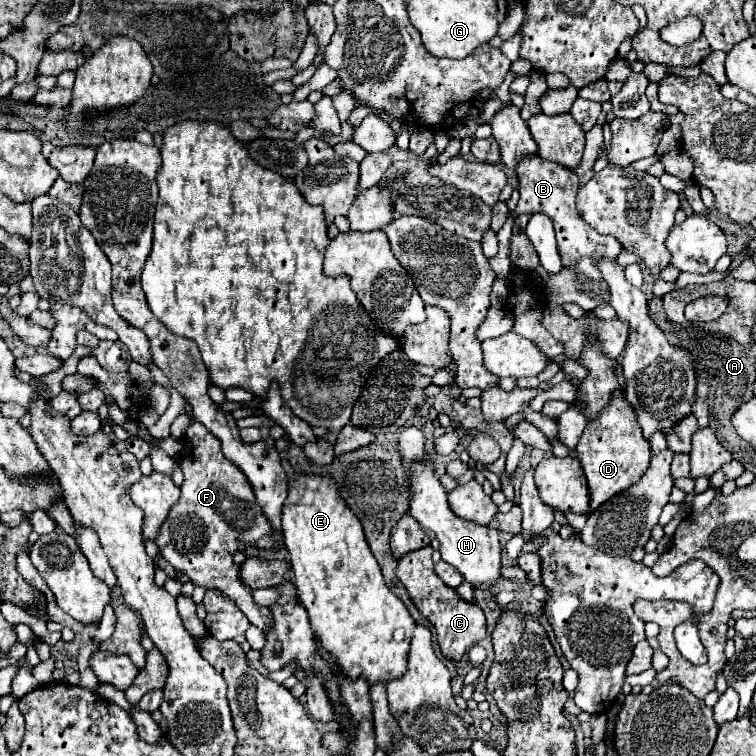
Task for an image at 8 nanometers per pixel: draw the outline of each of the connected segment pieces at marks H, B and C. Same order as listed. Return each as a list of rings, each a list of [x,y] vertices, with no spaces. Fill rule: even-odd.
[[[406,426],[398,436],[398,452],[404,460],[404,474],[408,482],[408,506],[410,516],[420,522],[424,530],[432,530],[436,538],[440,540],[440,554],[442,560],[452,564],[470,584],[482,586],[482,584],[494,584],[500,576],[500,542],[494,528],[472,524],[472,520],[460,520],[452,508],[448,508],[448,492],[444,490],[436,466],[430,458],[430,452],[426,450],[426,436],[416,426]]]
[[[524,156],[520,164],[516,166],[516,176],[518,176],[518,192],[520,192],[520,202],[512,214],[530,214],[530,212],[544,212],[550,216],[554,222],[556,230],[556,240],[558,240],[558,250],[562,256],[564,266],[574,266],[578,258],[590,256],[590,258],[616,258],[622,250],[620,242],[614,236],[604,236],[598,234],[576,210],[576,192],[578,192],[578,176],[556,164],[542,160],[540,156]]]
[[[424,546],[416,552],[408,552],[398,560],[398,580],[408,588],[408,594],[412,596],[416,608],[434,624],[436,634],[438,634],[438,646],[440,652],[446,658],[460,660],[470,646],[480,642],[486,636],[486,618],[480,606],[466,602],[456,594],[456,590],[448,588],[434,572],[434,562],[432,562],[432,546]]]

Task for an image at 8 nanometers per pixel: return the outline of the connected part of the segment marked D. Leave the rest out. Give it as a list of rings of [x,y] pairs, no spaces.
[[[616,392],[616,396],[612,396],[612,404],[608,404],[608,408],[600,412],[600,420],[584,428],[576,446],[576,454],[588,478],[592,510],[606,502],[610,496],[638,482],[638,478],[646,472],[650,464],[650,442],[644,440],[640,424],[636,424],[632,404],[628,404],[624,392]]]

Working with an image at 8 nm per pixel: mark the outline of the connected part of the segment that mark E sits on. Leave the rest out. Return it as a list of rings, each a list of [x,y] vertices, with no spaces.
[[[298,474],[288,486],[282,536],[294,568],[300,604],[308,610],[322,648],[338,658],[338,666],[350,678],[364,676],[370,684],[400,678],[406,670],[416,622],[404,602],[386,586],[358,516],[340,500],[336,480],[328,474]]]

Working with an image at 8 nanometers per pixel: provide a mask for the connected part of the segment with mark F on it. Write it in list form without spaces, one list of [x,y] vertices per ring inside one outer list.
[[[194,422],[184,436],[184,450],[180,454],[180,468],[184,472],[184,482],[182,482],[182,496],[180,500],[172,506],[172,512],[168,514],[168,520],[164,520],[164,524],[160,526],[160,532],[156,536],[156,546],[160,550],[160,554],[176,568],[182,570],[190,576],[190,580],[194,582],[194,586],[206,586],[206,588],[218,588],[222,590],[226,596],[230,596],[240,610],[246,614],[246,618],[258,626],[264,634],[268,634],[272,630],[272,612],[268,606],[260,606],[254,596],[252,596],[252,588],[248,588],[242,580],[240,580],[240,564],[236,564],[232,558],[240,548],[252,546],[256,544],[256,540],[262,538],[274,538],[274,528],[268,522],[268,518],[264,516],[260,504],[256,504],[256,496],[252,492],[252,486],[248,484],[248,478],[244,476],[244,472],[240,472],[236,468],[236,464],[232,464],[230,460],[226,460],[226,456],[220,450],[220,440],[216,440],[216,436],[212,436],[208,432],[208,428],[204,428],[200,422]]]

